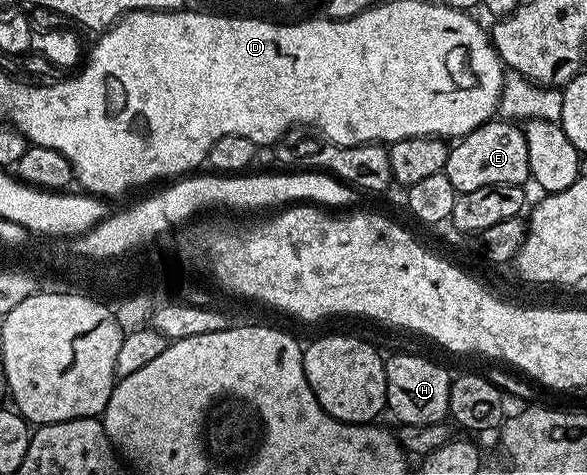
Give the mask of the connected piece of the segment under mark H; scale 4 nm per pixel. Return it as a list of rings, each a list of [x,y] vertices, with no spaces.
[[[399,352],[385,360],[387,383],[386,411],[396,416],[399,424],[442,424],[449,416],[449,390],[452,373],[447,373],[435,360],[427,356],[414,356],[411,352]]]

